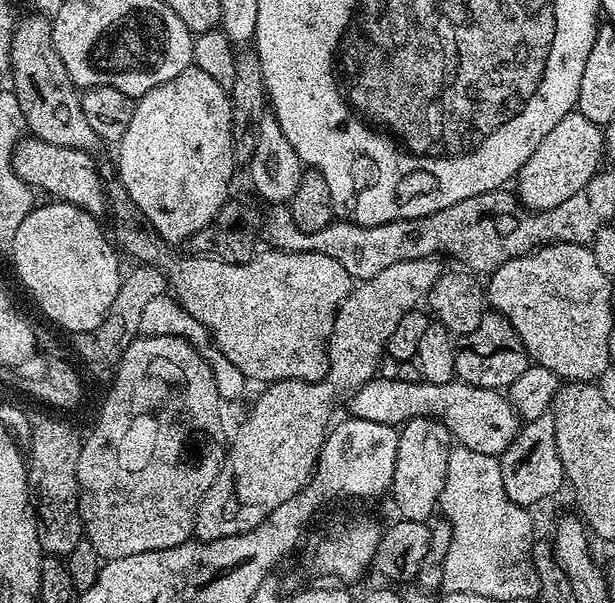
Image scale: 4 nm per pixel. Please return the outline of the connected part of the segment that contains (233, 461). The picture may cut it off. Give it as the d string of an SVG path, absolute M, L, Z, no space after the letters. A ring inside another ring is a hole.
M438 256L405 259L401 263L393 263L393 267L385 267L385 271L380 271L367 281L359 281L340 303L335 316L331 340L327 342L331 368L326 377L322 381L272 381L264 388L267 390L256 399L251 414L240 423L235 438L232 441L230 438L221 471L217 479L213 479L213 487L205 491L201 503L195 508L194 536L198 540L212 541L253 531L257 523L277 511L277 507L281 507L285 499L293 499L293 495L297 495L297 491L311 480L325 439L333 425L331 412L335 409L335 400L354 394L356 389L380 372L379 364L385 361L389 335L393 335L397 323L401 323L406 313L420 308L421 302L435 286L439 276L445 272L445 265L439 260Z

